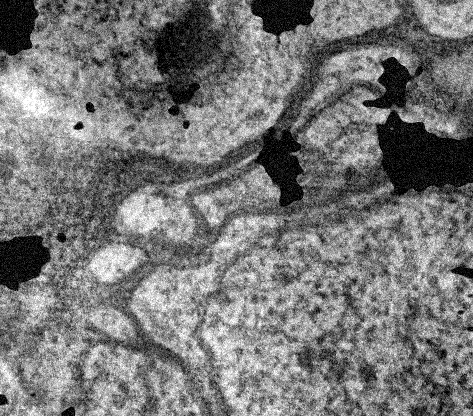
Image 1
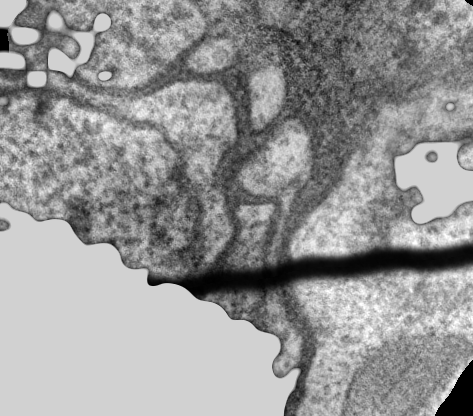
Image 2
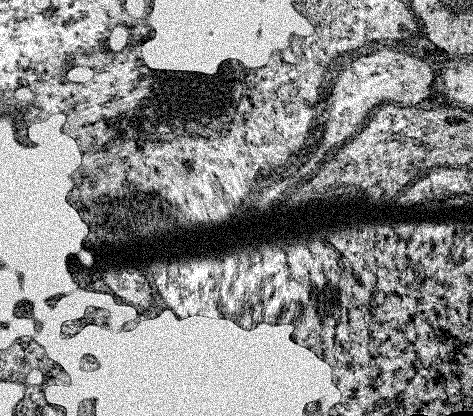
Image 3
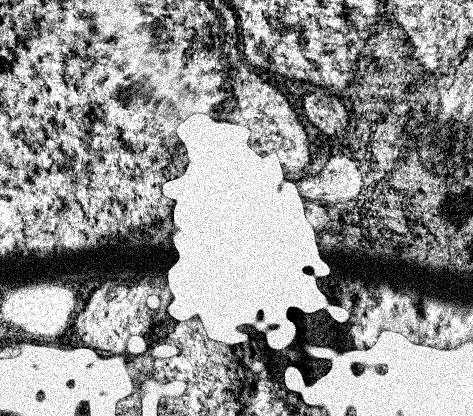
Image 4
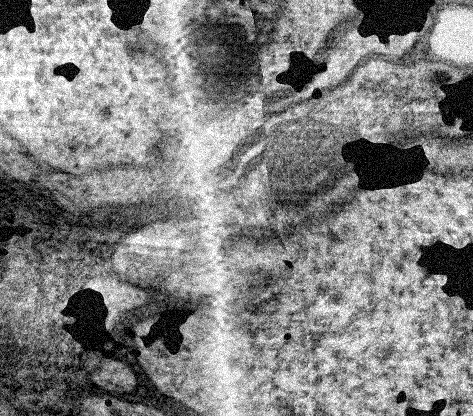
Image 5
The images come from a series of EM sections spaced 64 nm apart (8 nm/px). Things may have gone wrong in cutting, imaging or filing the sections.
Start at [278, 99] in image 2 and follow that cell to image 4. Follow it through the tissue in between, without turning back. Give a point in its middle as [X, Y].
[338, 183]

